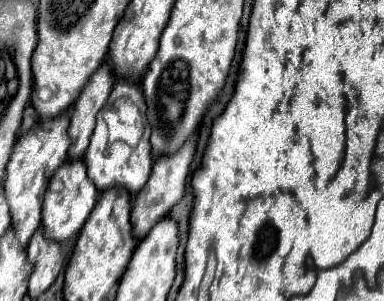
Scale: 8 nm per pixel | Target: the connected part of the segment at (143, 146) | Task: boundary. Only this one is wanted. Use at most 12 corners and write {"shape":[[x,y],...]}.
{"shape":[[102,113],[84,155],[100,191],[122,185],[132,195],[150,177],[148,133],[128,157],[106,153]]}

